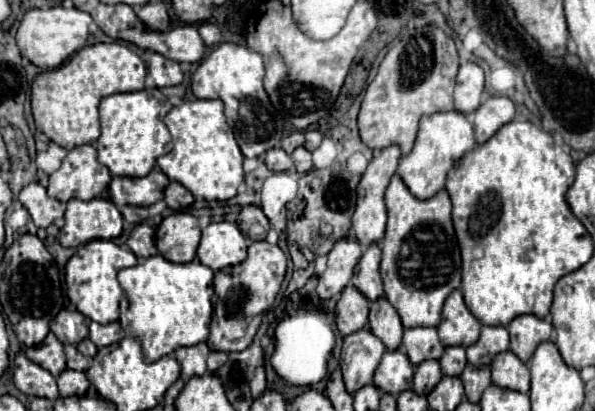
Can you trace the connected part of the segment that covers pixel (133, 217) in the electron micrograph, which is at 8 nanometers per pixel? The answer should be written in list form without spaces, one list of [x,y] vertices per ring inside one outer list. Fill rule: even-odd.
[[[127,205],[127,207],[121,209],[121,213],[123,213],[125,221],[129,221],[129,223],[133,223],[133,225],[143,223],[143,221],[149,217],[147,207],[129,207],[129,205]]]

